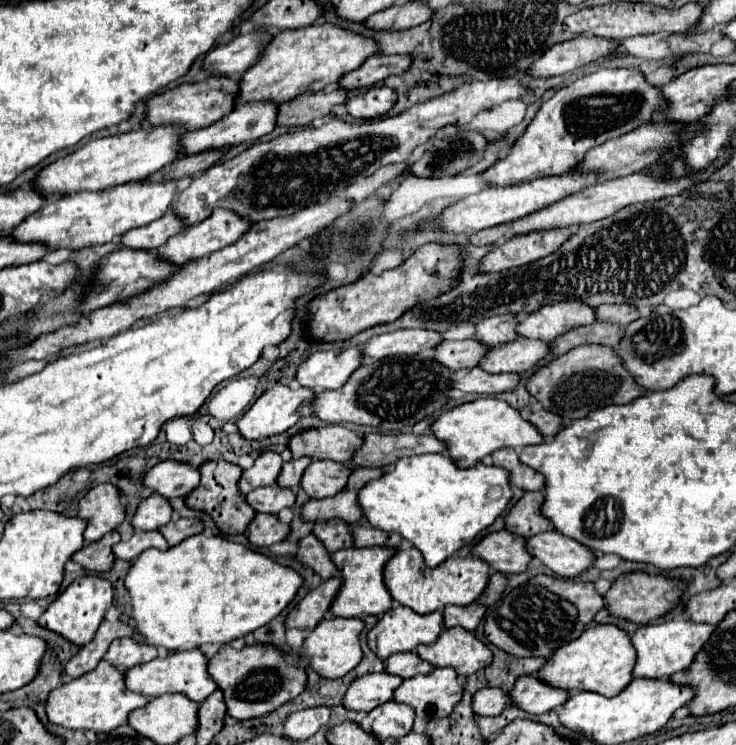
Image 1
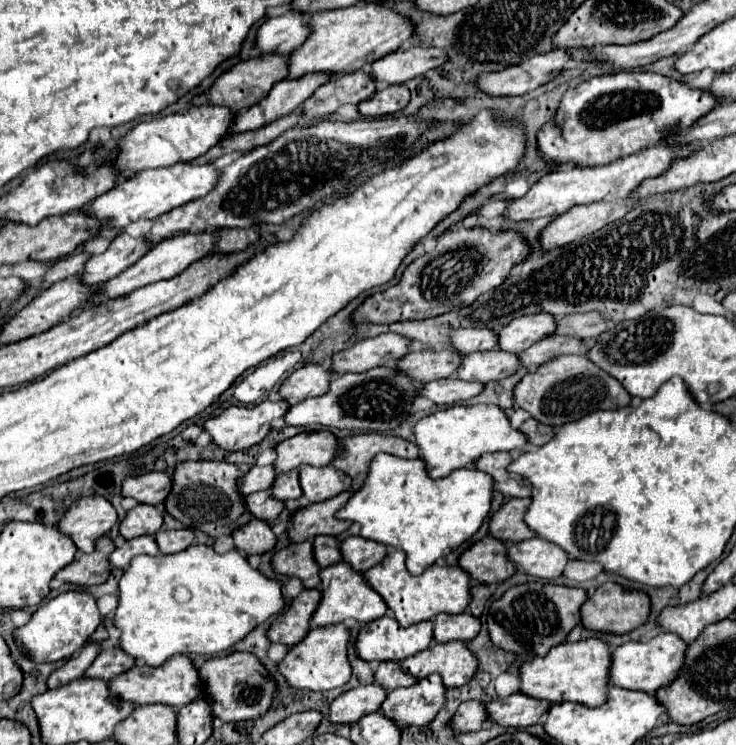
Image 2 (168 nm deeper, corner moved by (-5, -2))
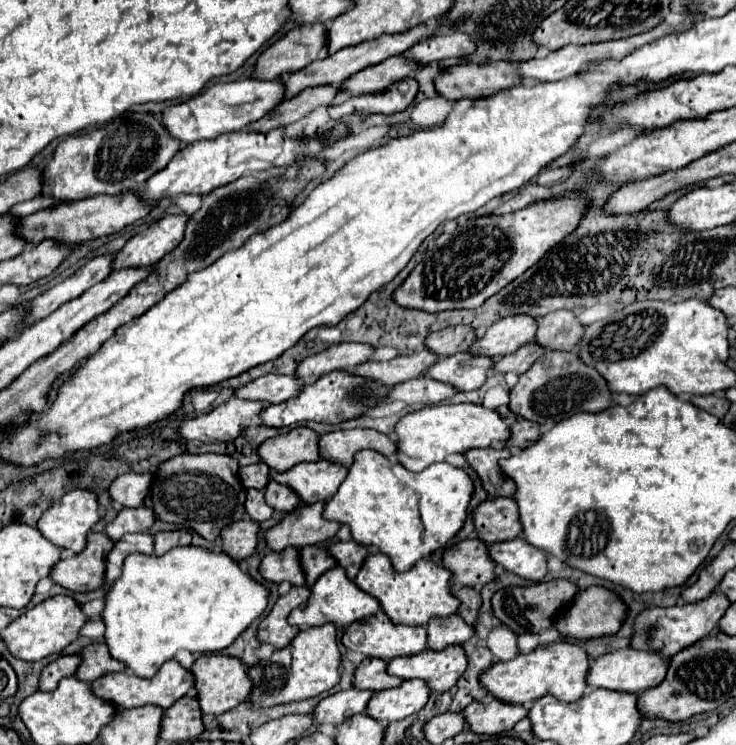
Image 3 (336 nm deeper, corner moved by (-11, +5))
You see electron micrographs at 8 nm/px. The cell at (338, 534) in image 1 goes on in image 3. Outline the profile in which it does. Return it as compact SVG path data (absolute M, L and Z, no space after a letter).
M322 545L304 547L300 551L300 559L302 559L302 567L306 573L306 585L308 587L312 587L324 571L336 567L336 561L332 561L332 557L328 557L328 549Z

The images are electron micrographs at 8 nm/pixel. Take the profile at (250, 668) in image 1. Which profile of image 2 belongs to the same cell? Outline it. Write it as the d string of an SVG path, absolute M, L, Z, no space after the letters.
M234 652L228 656L210 658L202 664L198 674L206 684L208 702L212 706L214 718L220 718L224 722L244 722L262 716L270 708L276 694L276 686L266 674L266 668L258 662L254 654L248 652Z

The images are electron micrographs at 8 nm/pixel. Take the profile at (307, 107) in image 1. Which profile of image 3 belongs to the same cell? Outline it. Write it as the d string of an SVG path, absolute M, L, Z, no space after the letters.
M388 57L386 61L372 65L368 69L362 69L348 77L338 89L344 95L360 95L360 93L380 93L380 89L386 89L392 85L392 81L400 81L408 77L408 73L416 67L414 61L404 61L404 57Z

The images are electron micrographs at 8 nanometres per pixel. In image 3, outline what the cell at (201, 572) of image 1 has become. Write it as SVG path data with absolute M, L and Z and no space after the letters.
M188 545L176 547L164 555L132 553L124 561L122 577L110 587L106 595L106 607L102 611L106 623L106 643L110 655L124 661L138 677L154 677L160 665L176 655L178 649L192 653L216 653L232 645L248 625L258 619L268 607L270 589L258 583L248 569L228 557L228 553L216 553L204 547Z

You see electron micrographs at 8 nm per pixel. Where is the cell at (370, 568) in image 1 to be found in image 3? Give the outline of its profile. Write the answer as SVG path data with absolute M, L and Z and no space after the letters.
M334 567L328 569L328 573L320 575L316 585L312 585L312 595L306 601L306 605L300 609L294 609L288 617L290 625L298 625L300 629L306 627L314 627L314 625L324 625L324 623L336 623L338 627L348 627L354 621L360 621L362 617L370 617L372 613L376 613L380 609L380 603L376 599L370 597L370 593L364 593L360 587L356 587L356 583L352 579L348 579L348 575L344 573L344 569Z

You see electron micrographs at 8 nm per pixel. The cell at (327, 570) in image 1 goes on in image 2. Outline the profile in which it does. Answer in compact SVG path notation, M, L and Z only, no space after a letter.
M310 542L288 544L272 556L272 570L282 576L296 576L302 580L304 588L316 588L320 584L320 568L310 556Z

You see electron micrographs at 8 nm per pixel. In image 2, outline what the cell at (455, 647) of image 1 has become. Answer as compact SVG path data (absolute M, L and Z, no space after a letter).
M432 644L428 650L422 650L400 662L402 672L414 678L426 678L428 674L440 674L446 688L460 688L470 682L470 676L476 672L474 654L466 644Z

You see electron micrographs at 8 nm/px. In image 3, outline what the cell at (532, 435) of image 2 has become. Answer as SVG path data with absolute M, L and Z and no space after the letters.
M518 419L512 425L512 437L508 439L508 447L528 447L534 445L540 437L540 425L528 421L528 419Z

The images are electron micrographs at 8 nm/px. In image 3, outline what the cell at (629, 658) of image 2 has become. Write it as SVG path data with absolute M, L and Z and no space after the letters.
M624 647L614 653L600 655L594 659L590 673L588 673L588 685L592 687L604 687L614 691L628 691L628 693L642 693L646 689L652 689L664 681L668 673L668 661L664 657L656 657L656 653L644 653L642 649Z

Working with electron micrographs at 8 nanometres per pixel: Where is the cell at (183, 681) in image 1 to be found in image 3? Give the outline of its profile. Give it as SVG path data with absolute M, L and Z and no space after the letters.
M176 659L168 661L168 665L164 665L164 669L160 669L160 673L156 673L156 677L150 677L150 679L142 679L142 677L136 677L130 673L106 673L104 677L100 677L92 683L92 689L98 697L110 701L112 705L116 705L120 709L122 707L124 709L140 707L140 705L148 705L148 703L168 709L168 705L172 705L172 701L178 701L180 697L184 697L184 693L188 693L192 687L194 687L192 673L182 669L182 665Z

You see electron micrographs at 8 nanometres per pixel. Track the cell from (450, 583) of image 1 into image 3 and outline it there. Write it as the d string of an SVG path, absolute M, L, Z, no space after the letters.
M372 553L364 561L354 581L362 591L370 593L380 601L382 609L394 623L426 625L432 617L452 615L460 607L460 601L456 601L456 595L452 593L450 579L452 573L448 569L442 569L442 565L436 565L432 559L422 559L410 571L396 573L388 557L384 557L384 553Z

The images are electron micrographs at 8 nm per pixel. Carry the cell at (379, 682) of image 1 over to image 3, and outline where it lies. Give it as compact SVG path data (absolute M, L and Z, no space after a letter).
M346 689L346 691L338 691L334 695L328 695L326 699L322 699L314 711L316 715L316 723L318 725L340 725L342 721L346 721L348 717L356 715L356 713L364 713L368 707L368 701L372 699L374 693L368 693L364 689Z

